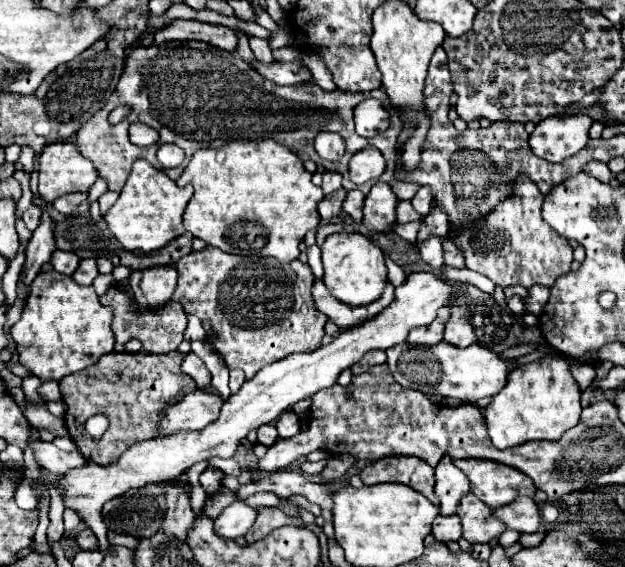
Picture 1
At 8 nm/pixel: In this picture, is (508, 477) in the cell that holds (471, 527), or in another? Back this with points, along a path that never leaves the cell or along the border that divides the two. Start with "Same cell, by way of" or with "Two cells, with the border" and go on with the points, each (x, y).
Two cells, with the border (470, 493), (472, 493), (476, 498), (479, 498), (484, 504), (487, 504), (487, 507), (493, 509)

